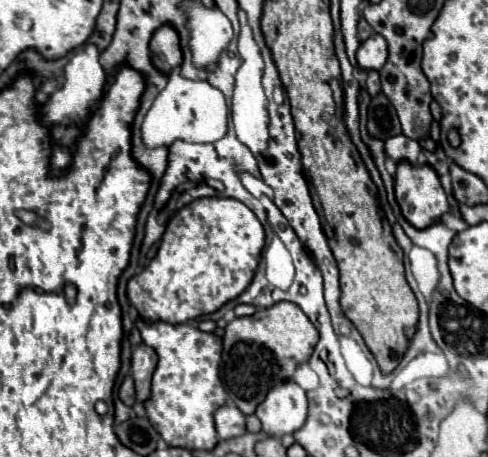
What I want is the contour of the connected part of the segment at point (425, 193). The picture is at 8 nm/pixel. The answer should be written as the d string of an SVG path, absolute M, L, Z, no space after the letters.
M401 162L397 166L397 176L395 176L395 198L397 198L397 204L401 208L401 214L405 216L405 220L423 230L427 226L431 226L433 222L437 222L445 212L449 212L449 200L447 200L447 194L435 174L435 170L427 164L423 166L417 166L413 168L409 162Z

